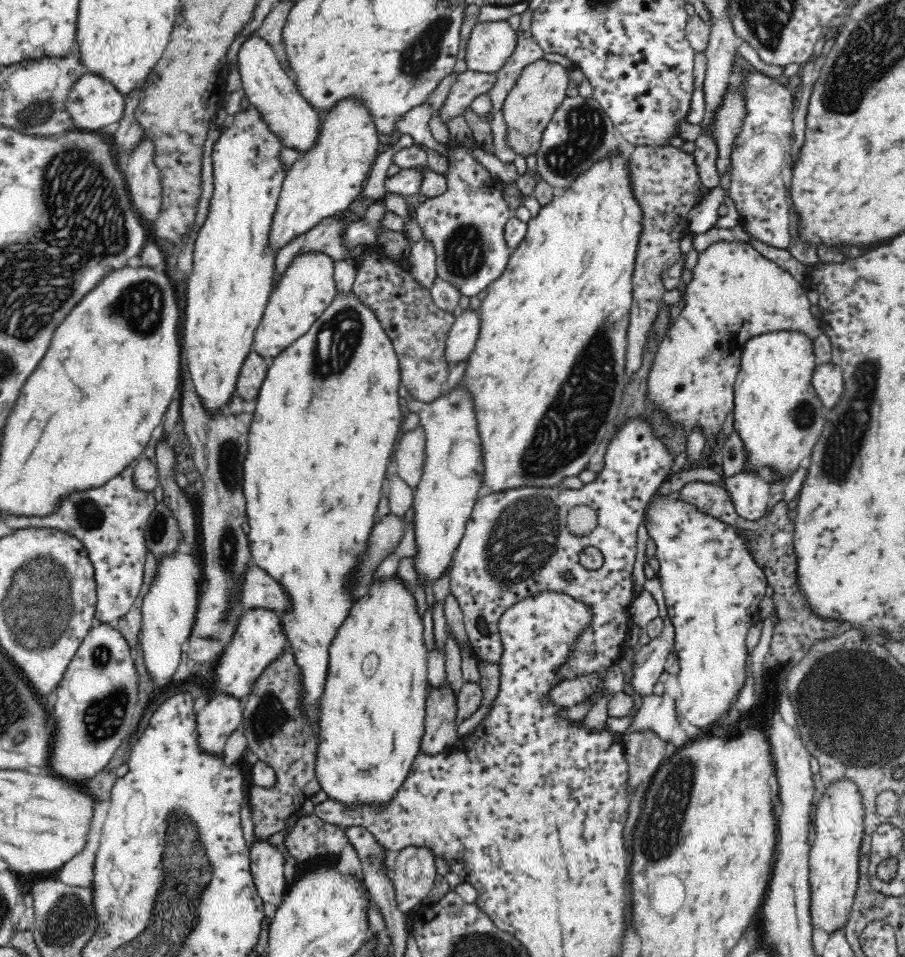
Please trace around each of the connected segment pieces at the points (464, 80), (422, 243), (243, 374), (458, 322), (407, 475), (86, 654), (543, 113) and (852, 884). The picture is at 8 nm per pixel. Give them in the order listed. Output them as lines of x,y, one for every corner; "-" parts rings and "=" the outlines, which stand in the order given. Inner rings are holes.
466,69
458,75
451,90
439,110
442,122
461,115
470,103
480,94
488,94
498,82
498,73
480,72
=
423,237
418,242
412,242
411,253
408,256
412,275
429,290
437,277
436,259
437,255
433,243
428,238
=
251,350
240,369
235,384
235,394
246,400
256,400
268,367
269,359
=
466,309
456,317
448,336
446,348
448,364
467,361
480,338
480,309
=
421,425
406,432
395,452
397,475
413,489
420,482
425,457
425,434
=
101,622
100,626
92,627
82,639
74,658
64,671
64,678
60,680
58,700
54,704
58,738
52,752
51,770
58,776
64,776
64,779
73,782
87,782
108,766
114,752
128,738
132,724
139,718
136,712
138,672
132,660
132,650
133,648
128,646
126,637
118,630
118,626
112,628
110,623
=
535,60
521,72
516,84
510,89
501,108
504,119
508,123
508,141
521,156
535,154
539,147
541,136
546,125
551,121
554,112
567,97
568,82
570,82
569,67
564,68
558,62
550,60
=
848,777
836,779
828,782
828,788
824,790
822,798
816,804
817,808
813,811
814,830
816,836
809,852
809,883
811,888
810,916
812,926
822,928
830,934
834,929
844,927
847,916
851,911
852,901
857,891
859,879
859,856
864,838
864,799
862,789
858,787
854,779

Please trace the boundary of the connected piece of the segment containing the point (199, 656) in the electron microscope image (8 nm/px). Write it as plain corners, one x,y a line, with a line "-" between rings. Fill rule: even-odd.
185,370
181,374
180,385
180,417
183,420
183,428
194,450
194,464
203,474
203,489
200,493
200,526
198,530
202,535
202,554
204,561
204,576
206,586
200,594
196,611
195,623
192,634
186,642
187,654
191,663
210,664
215,666
226,652
228,645
232,642
234,632
238,628
238,622
243,614
242,606
242,586
244,586
244,574
250,568
252,556
250,556
249,540
244,533
242,524
246,522
246,500
242,492
243,483
243,462
247,455
247,444
249,428
252,422
252,414
244,412
238,414
226,414
222,409
212,413
204,407
200,395
196,389
189,373

